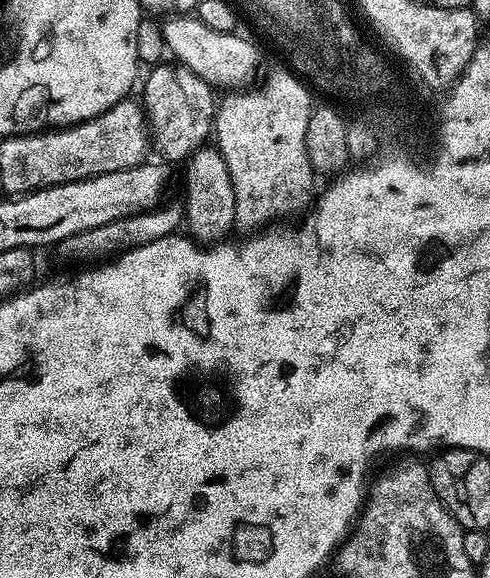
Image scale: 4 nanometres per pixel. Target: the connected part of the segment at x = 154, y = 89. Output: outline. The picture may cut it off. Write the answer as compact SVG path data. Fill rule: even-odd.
M164 60L158 66L150 67L146 74L141 82L141 104L151 123L154 147L156 144L168 163L182 163L212 137L217 109L216 91L208 82L201 80L197 72L171 60Z

